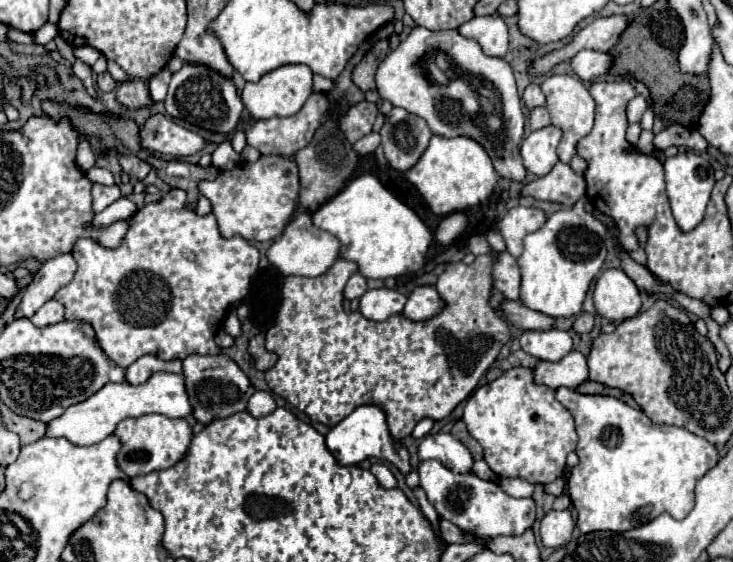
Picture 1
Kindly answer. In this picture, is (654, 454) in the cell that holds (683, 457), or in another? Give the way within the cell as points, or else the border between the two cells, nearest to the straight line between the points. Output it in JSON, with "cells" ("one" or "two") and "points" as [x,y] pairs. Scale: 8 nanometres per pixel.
{"cells":"one","points":[[661,448]]}

